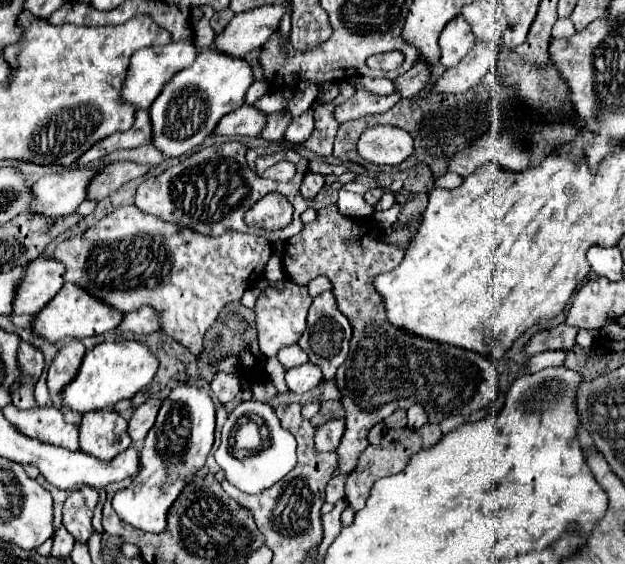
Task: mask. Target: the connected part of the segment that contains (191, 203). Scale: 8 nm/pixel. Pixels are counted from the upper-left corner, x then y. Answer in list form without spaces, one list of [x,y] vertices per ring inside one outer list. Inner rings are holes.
[[[238,141],[218,143],[218,145],[212,145],[212,147],[204,147],[200,151],[194,151],[190,157],[184,157],[178,165],[168,167],[164,173],[160,173],[156,177],[148,177],[144,183],[140,183],[140,187],[136,191],[134,205],[140,211],[150,213],[150,215],[154,215],[162,221],[184,225],[184,227],[196,229],[204,235],[218,237],[226,231],[256,233],[256,229],[252,229],[244,223],[244,213],[260,197],[268,195],[268,191],[278,191],[292,203],[294,208],[292,221],[284,229],[260,231],[260,235],[266,235],[274,243],[274,241],[286,241],[286,239],[300,233],[304,227],[304,224],[300,221],[300,213],[314,201],[314,199],[304,199],[300,195],[300,183],[302,183],[306,167],[308,167],[308,161],[302,155],[298,155],[294,149],[284,151],[284,157],[290,163],[296,165],[296,175],[288,183],[278,183],[278,181],[258,177],[248,167],[244,157],[246,157],[246,147]]]

